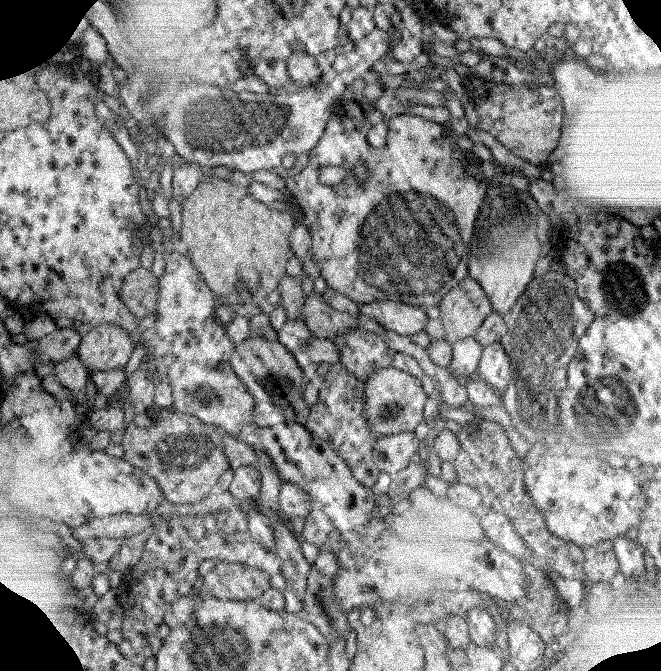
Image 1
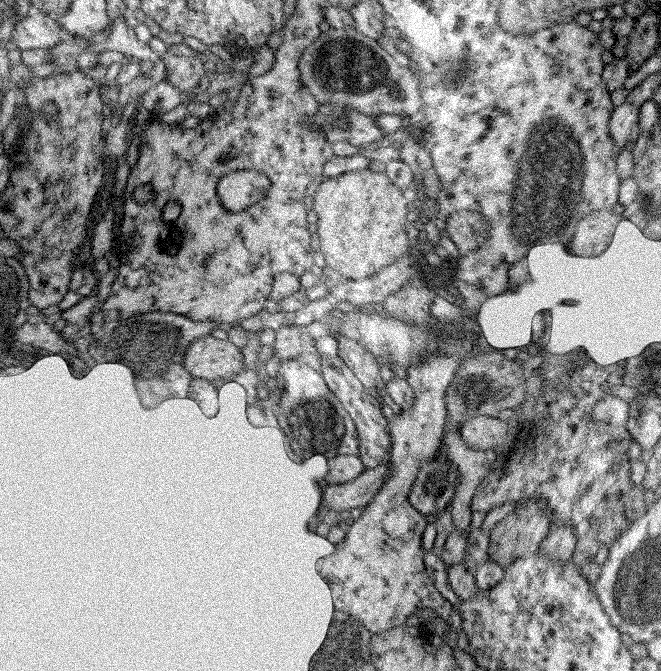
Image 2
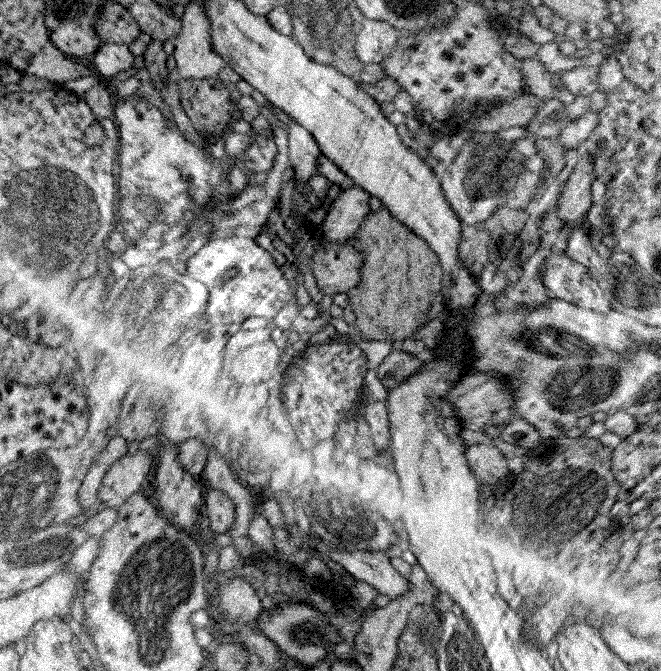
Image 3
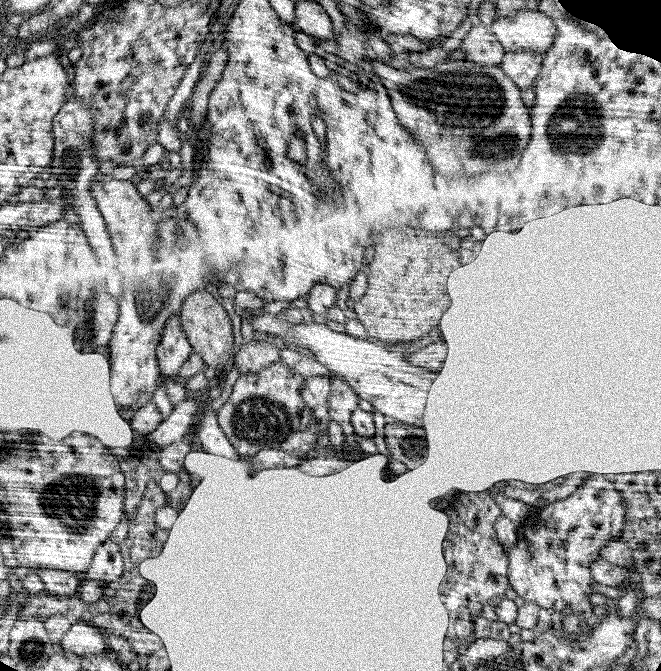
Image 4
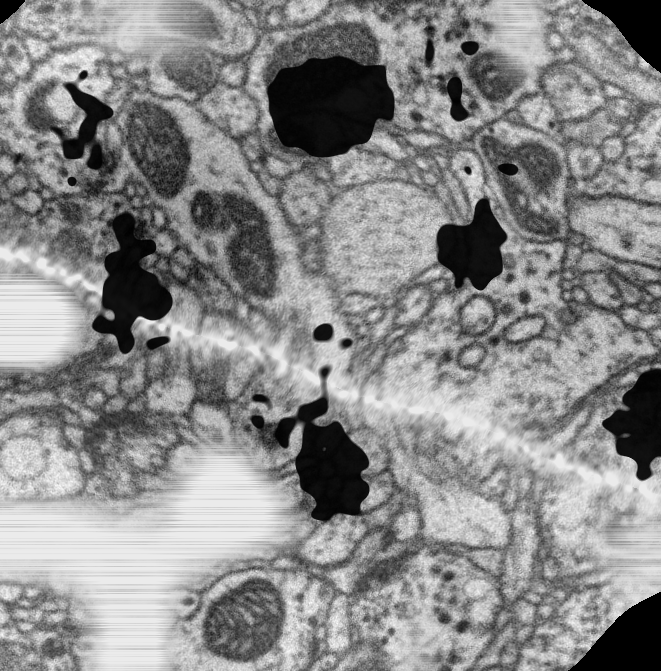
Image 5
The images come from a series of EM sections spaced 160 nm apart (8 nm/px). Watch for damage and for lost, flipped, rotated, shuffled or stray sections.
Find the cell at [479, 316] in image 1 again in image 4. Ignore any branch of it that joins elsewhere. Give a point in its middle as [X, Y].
[207, 327]

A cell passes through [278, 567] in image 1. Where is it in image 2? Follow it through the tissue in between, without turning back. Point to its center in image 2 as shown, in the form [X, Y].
[553, 448]

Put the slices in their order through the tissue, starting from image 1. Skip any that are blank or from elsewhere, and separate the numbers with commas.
1, 2, 4, 5, 3

